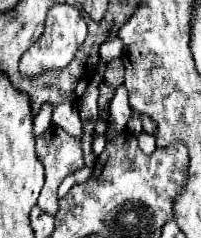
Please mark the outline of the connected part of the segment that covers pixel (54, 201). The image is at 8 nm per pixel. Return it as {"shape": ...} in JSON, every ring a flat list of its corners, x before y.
{"shape":[[50,127,36,139,36,155,44,165,44,187,38,197,38,207,50,215,58,211,58,185,66,175,84,167,80,139,68,135,60,127]]}

